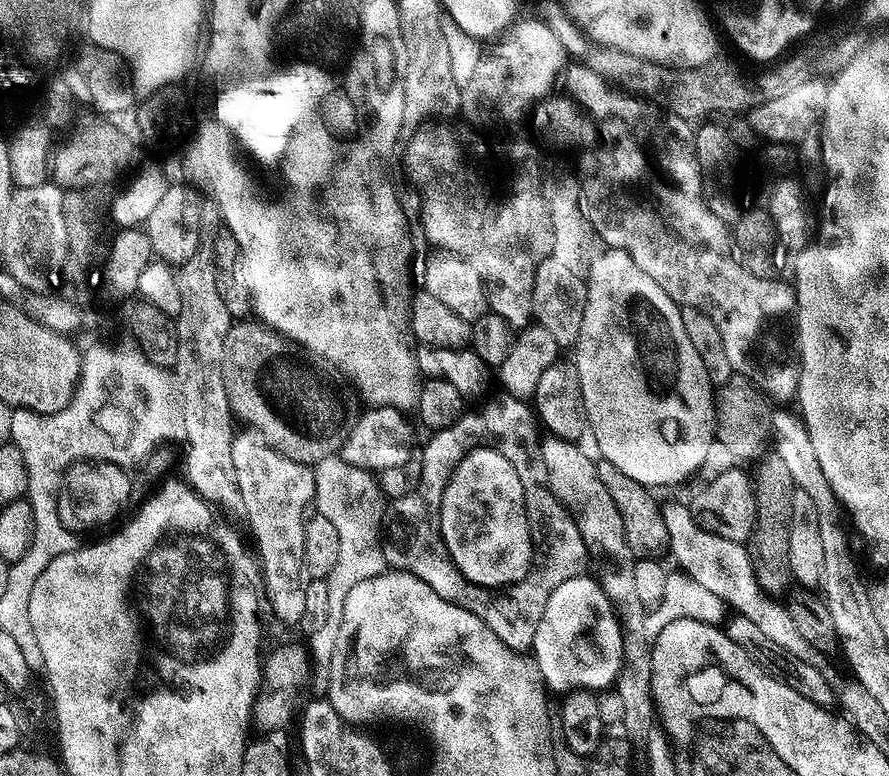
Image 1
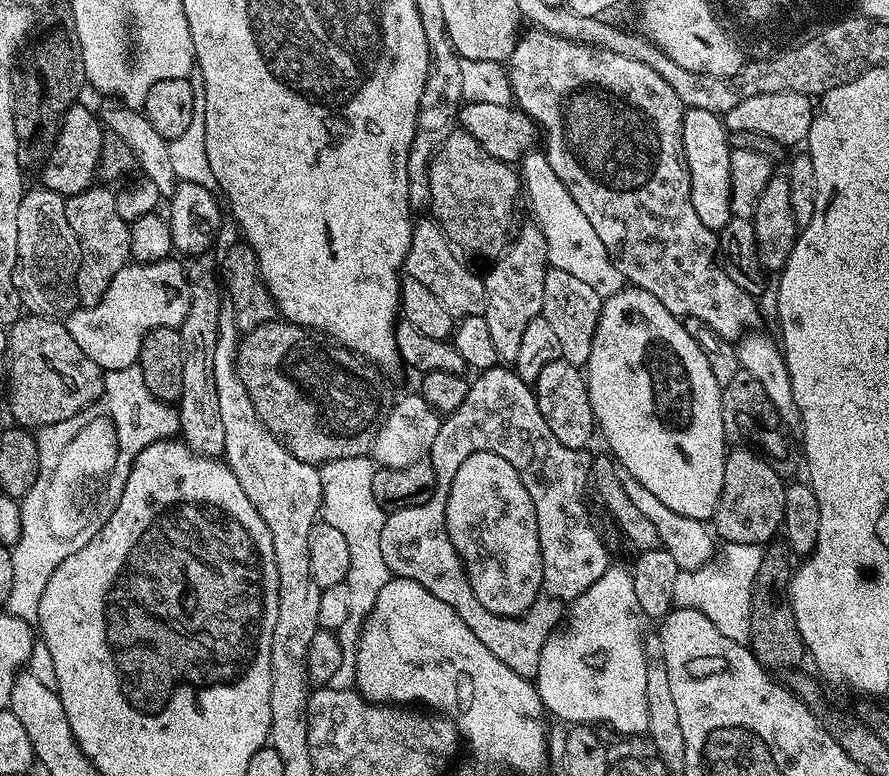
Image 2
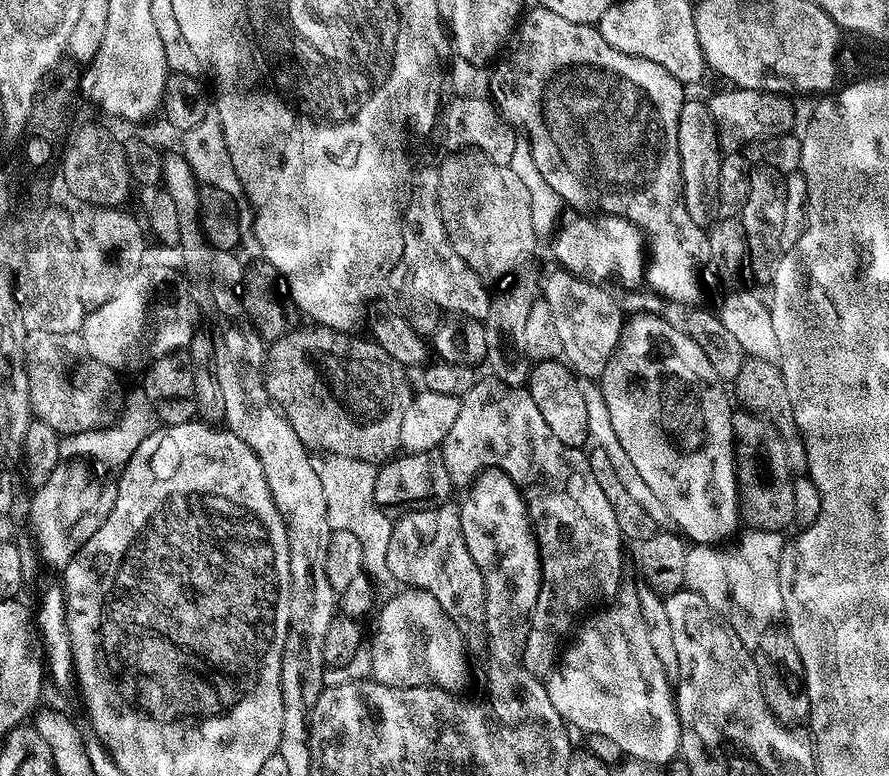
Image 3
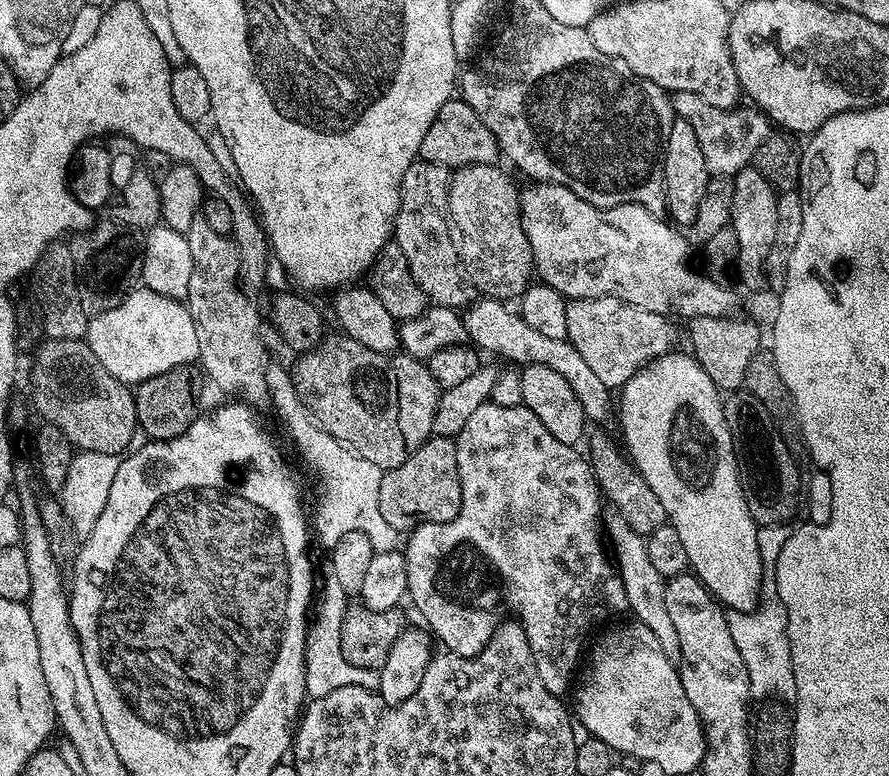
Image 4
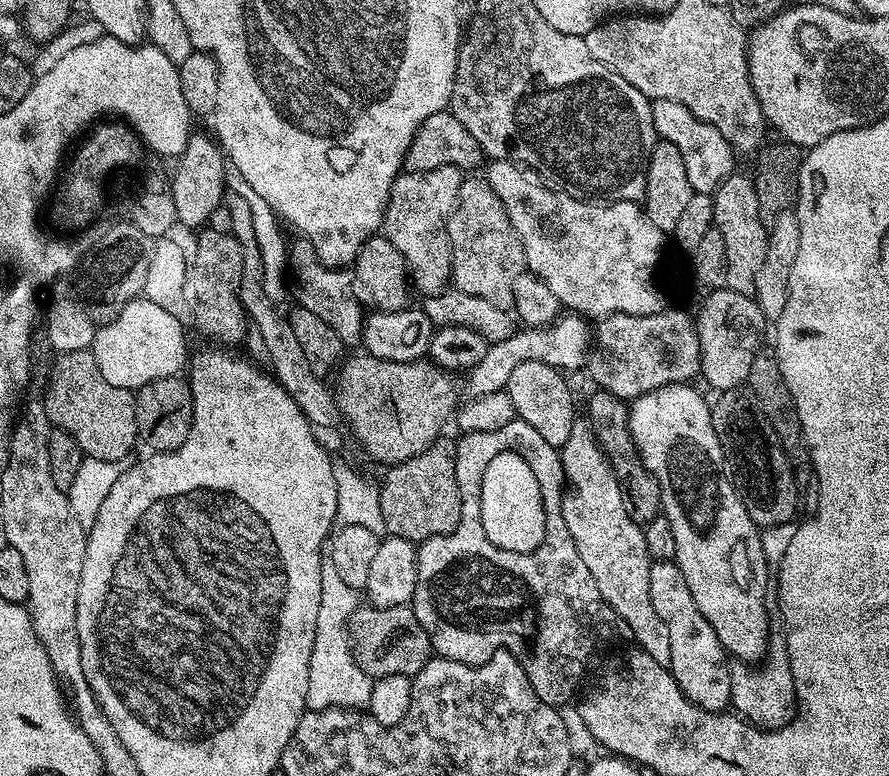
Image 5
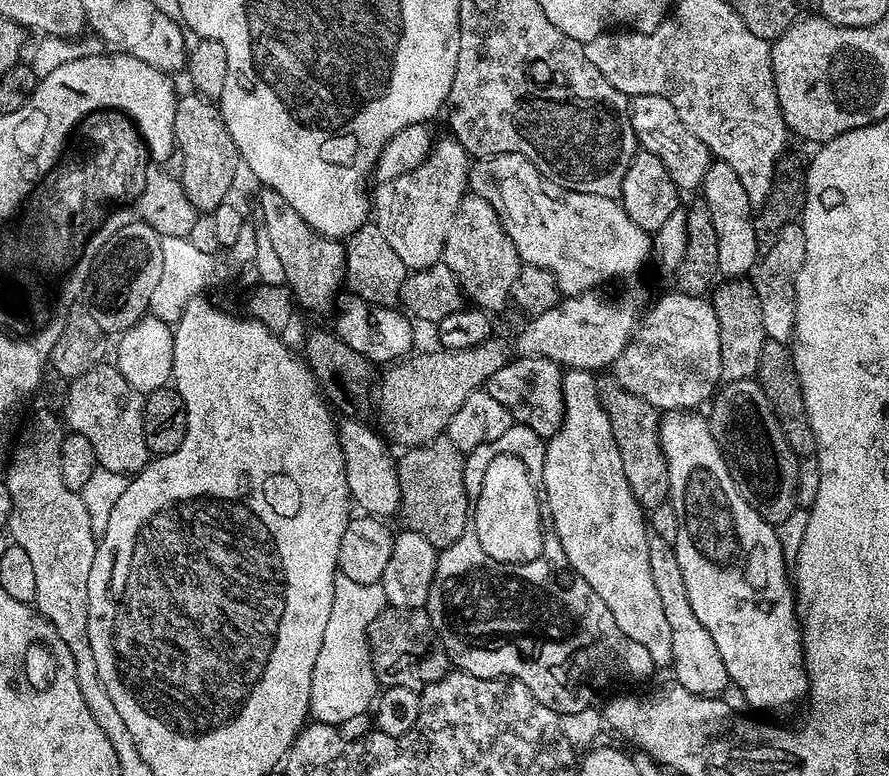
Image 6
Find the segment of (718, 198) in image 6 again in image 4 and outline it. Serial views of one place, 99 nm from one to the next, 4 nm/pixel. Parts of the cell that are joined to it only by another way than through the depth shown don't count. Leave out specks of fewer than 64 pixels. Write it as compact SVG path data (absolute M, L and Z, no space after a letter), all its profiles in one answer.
M755 166L744 168L731 177L732 182L732 218L730 227L738 237L735 275L752 292L769 291L768 272L764 269L770 246L774 246L774 234L778 234L778 206L775 188Z

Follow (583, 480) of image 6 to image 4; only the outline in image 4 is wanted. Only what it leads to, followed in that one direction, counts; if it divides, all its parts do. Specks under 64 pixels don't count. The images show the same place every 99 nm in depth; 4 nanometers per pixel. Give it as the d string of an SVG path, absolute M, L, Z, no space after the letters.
M615 514L609 516L609 520L608 517L606 520L606 536L609 541L612 539L610 552L618 569L619 583L623 587L623 593L629 598L631 615L636 615L633 617L639 623L645 624L656 635L666 658L673 662L679 661L678 630L674 630L674 622L670 622L670 613L666 611L665 577L660 576L658 570L654 570L654 566L651 565L645 537L630 530L630 526L626 526L621 516Z

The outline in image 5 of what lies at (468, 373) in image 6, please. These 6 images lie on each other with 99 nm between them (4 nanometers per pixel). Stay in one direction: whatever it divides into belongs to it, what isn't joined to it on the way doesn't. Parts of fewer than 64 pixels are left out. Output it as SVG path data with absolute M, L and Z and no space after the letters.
M367 354L349 355L339 365L340 377L334 384L334 395L337 408L343 423L352 431L352 436L364 447L364 452L372 460L383 466L401 464L406 458L414 458L414 454L422 454L426 446L430 446L441 435L444 423L453 415L452 407L456 404L456 384L453 373L444 371L437 364L427 359L410 362L390 362L382 358L374 358Z

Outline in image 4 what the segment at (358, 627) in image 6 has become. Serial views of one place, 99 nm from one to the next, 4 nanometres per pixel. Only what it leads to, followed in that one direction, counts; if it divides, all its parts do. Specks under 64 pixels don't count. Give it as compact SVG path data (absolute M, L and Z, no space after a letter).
M331 570L324 572L324 589L319 589L318 603L314 608L314 623L308 637L308 650L304 655L304 691L309 697L325 696L330 690L339 690L341 686L362 686L372 688L378 676L373 669L350 666L346 658L342 658L342 618L350 603L350 594L342 590L338 578L334 578Z

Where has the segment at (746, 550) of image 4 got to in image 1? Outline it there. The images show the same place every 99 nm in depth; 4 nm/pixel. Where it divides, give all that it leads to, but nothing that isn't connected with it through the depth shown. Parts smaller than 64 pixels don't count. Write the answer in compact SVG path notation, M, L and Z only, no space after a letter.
M604 250L595 259L594 265L590 268L586 277L586 306L582 314L582 326L574 345L574 363L578 382L582 390L582 402L584 403L584 418L587 431L592 432L592 440L596 443L599 459L610 462L610 466L618 466L626 478L634 478L634 482L643 484L649 490L664 488L667 484L680 484L683 480L688 480L704 463L708 460L708 451L714 445L714 433L716 430L716 401L714 399L713 385L708 382L706 368L702 366L702 358L698 358L698 350L686 338L686 330L682 326L681 307L674 303L670 294L654 282L647 274L642 274L639 266L634 266L634 262L624 252L619 250Z

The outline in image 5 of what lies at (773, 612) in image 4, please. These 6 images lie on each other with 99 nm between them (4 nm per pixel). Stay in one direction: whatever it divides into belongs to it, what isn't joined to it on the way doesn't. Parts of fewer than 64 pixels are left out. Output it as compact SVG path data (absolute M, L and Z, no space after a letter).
M776 638L771 641L762 663L757 668L760 669L756 676L733 675L731 707L737 717L745 716L749 720L745 721L757 729L775 730L786 726L796 716L798 680L790 670L788 649L784 647L783 639Z

